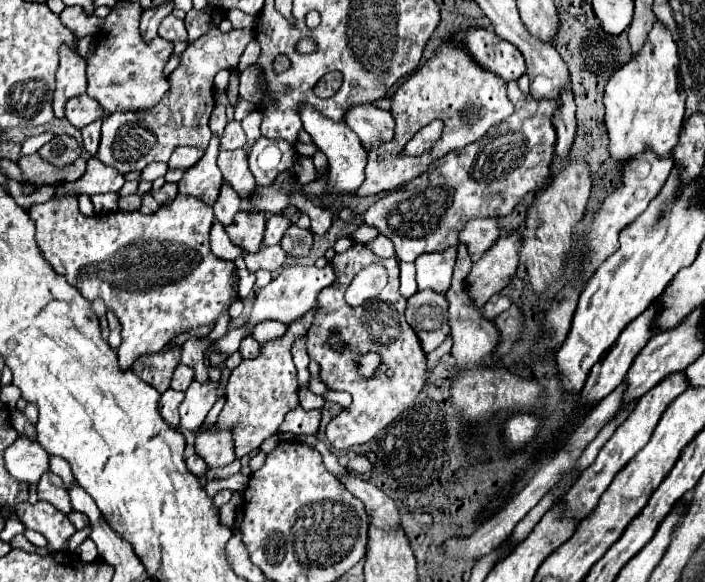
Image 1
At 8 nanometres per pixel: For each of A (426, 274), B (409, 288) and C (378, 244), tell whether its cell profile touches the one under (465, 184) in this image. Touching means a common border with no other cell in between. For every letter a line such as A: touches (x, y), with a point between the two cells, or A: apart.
A: touches (435, 251)
B: touches (407, 262)
C: touches (390, 241)

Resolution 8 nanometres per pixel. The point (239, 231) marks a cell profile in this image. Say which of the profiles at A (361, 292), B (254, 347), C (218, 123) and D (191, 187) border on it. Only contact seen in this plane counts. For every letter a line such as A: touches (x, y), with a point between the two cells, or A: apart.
A: apart
B: apart
C: apart
D: apart

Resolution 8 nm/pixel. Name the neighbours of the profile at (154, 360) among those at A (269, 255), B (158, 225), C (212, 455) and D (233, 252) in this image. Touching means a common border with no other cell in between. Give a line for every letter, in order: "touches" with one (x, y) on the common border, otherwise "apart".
A: apart
B: touches (145, 353)
C: apart
D: apart

